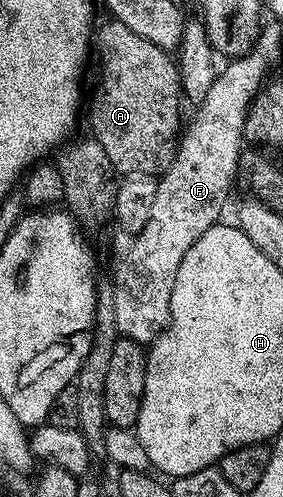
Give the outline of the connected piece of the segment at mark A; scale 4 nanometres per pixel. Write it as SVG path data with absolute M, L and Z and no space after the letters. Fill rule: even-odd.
M125 24L120 26L120 42L124 42L124 46L120 46L124 54L120 54L120 58L112 54L112 58L108 58L108 66L98 66L96 87L92 90L92 107L88 110L88 118L92 121L90 134L98 140L98 144L102 144L102 148L106 148L106 156L110 156L110 164L117 175L146 173L160 176L176 154L178 131L181 129L182 89L178 62L169 51L138 36Z

